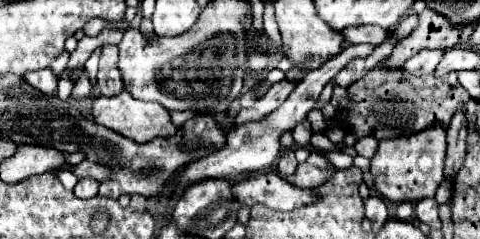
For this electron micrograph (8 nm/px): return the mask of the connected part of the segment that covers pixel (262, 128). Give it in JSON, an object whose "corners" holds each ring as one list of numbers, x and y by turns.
{"corners":[[349,45,343,53,339,53,335,59,329,59,329,63,323,63,321,69,311,71,311,75,307,73,307,77,297,83,295,91,287,97,287,101,275,109,271,115,267,115,267,119,261,121,251,121,251,123,243,123,243,125,229,125,227,131,227,147,197,161,191,163,181,175,179,175,177,183,172,183,174,188,187,187,191,181,199,181,199,179,219,179,219,177,237,177,237,175,251,175,251,173,263,173,269,171,279,153,281,153,281,135,285,131,291,131,297,123,301,123,307,113,315,107,323,87,355,57,367,57,373,51,373,45]]}

